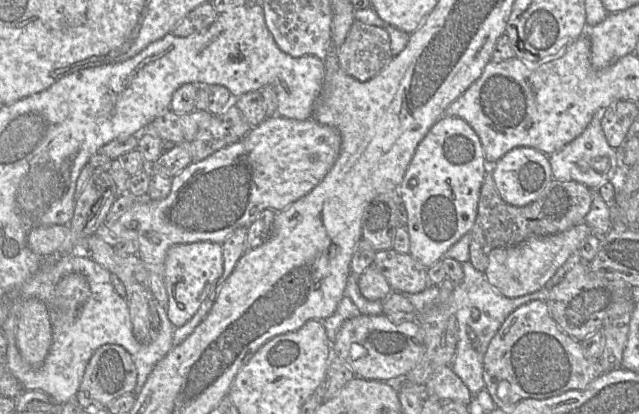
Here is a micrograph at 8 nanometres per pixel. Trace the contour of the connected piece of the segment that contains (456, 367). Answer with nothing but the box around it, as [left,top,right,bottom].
[451,262,549,398]

